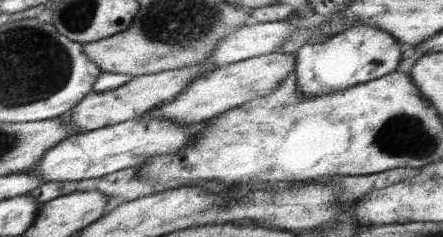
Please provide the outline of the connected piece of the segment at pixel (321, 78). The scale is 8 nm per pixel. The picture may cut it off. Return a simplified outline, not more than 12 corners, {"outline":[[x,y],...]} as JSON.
{"outline":[[359,22],[303,45],[299,98],[395,71],[404,45]]}

